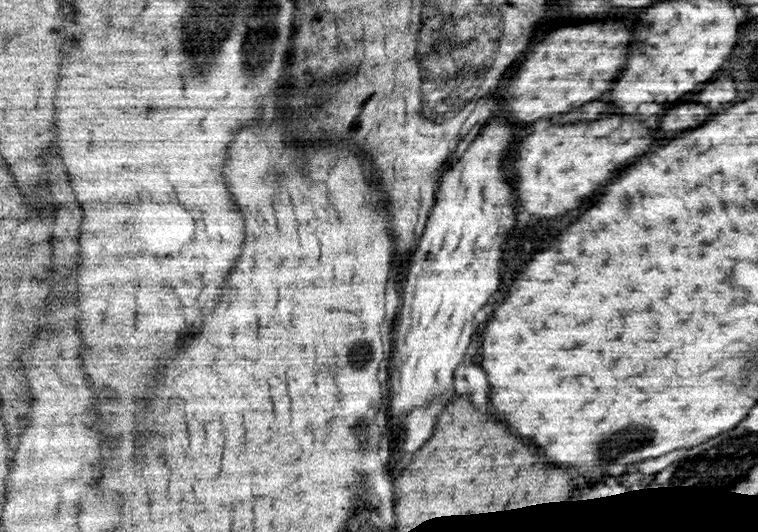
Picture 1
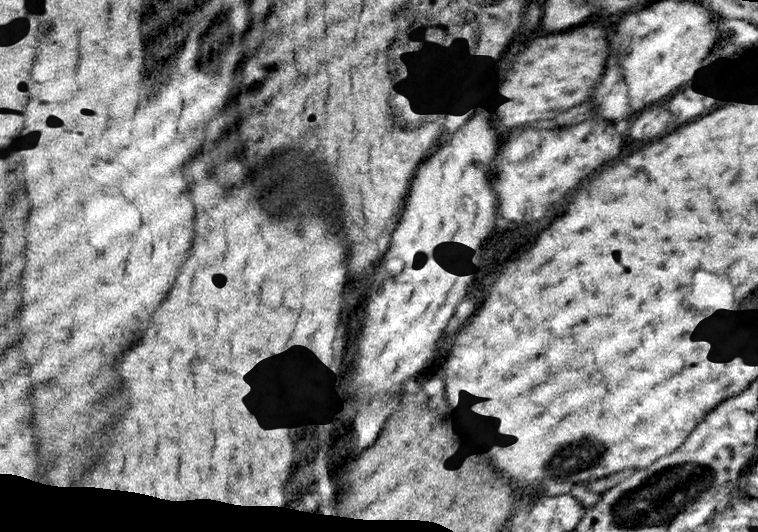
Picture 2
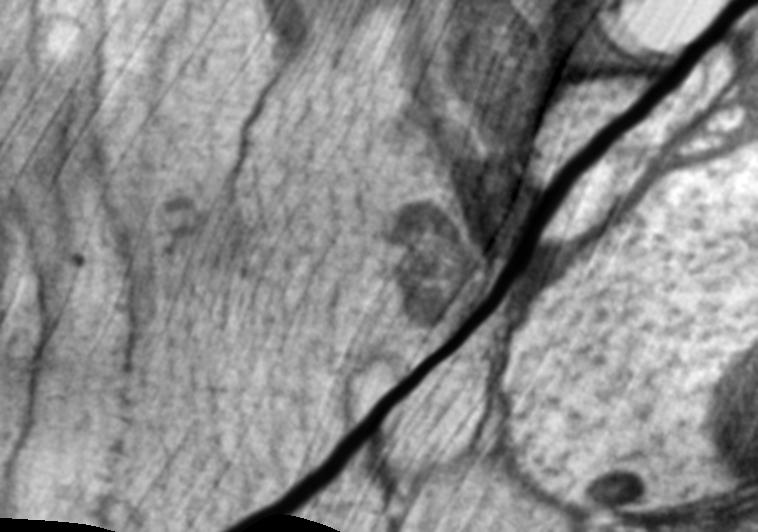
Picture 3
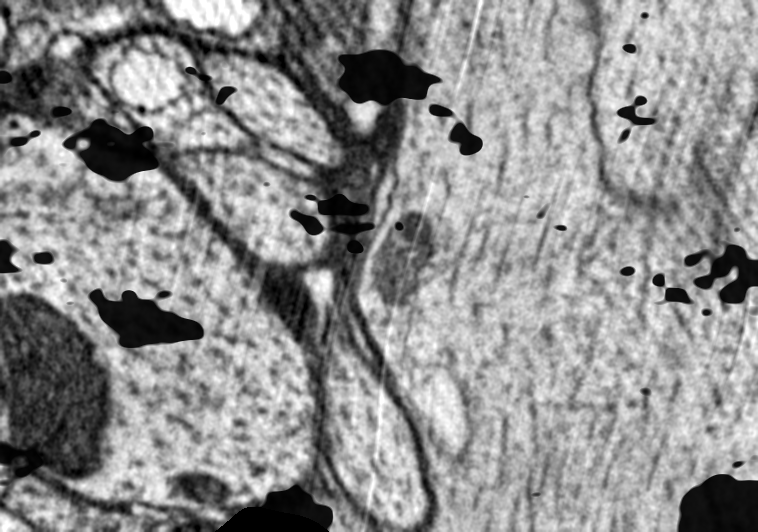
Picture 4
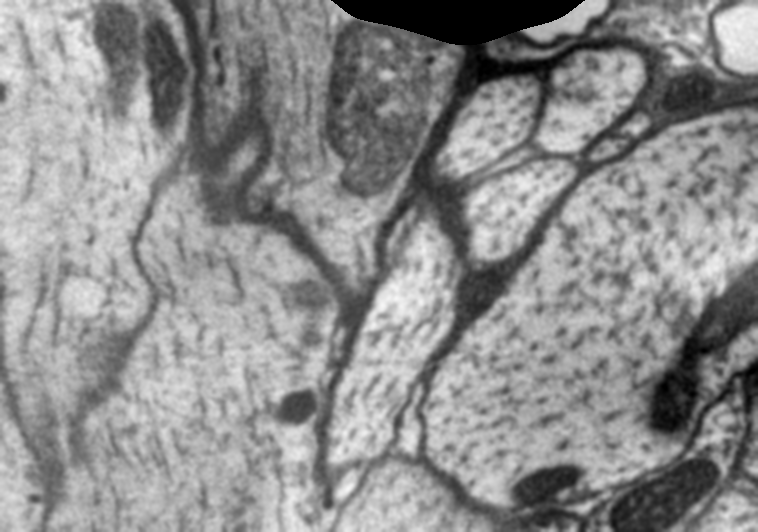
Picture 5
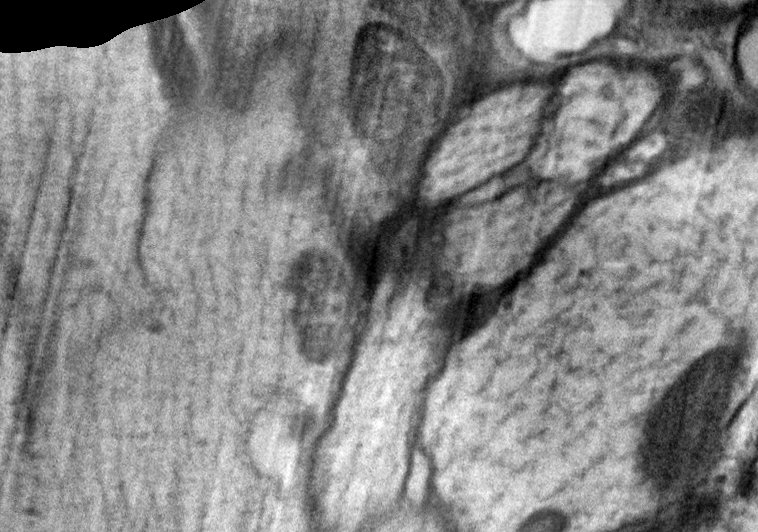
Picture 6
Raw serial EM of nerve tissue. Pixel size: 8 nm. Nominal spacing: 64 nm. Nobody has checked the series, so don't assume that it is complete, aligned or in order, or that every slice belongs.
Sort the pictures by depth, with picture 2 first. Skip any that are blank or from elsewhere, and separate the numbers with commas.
2, 1, 5, 6, 3, 4

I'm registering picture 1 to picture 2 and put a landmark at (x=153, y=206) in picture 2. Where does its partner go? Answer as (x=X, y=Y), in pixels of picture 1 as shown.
(x=203, y=211)

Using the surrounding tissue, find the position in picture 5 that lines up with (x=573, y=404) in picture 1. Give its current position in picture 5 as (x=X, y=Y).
(x=502, y=442)

